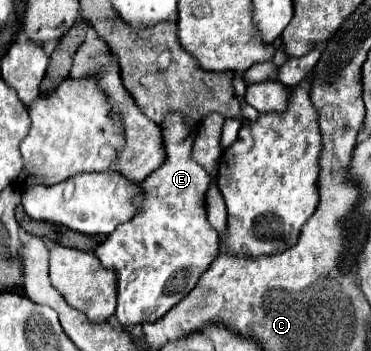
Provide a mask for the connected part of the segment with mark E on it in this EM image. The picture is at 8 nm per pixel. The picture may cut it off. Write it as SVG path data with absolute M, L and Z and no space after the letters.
M170 113L162 125L162 143L166 151L164 163L140 181L142 203L140 211L126 223L120 223L108 239L94 251L106 269L112 269L118 277L118 307L116 317L124 327L154 323L164 317L176 303L180 303L198 283L200 275L210 267L218 255L218 233L212 229L206 217L206 191L210 175L192 159L192 145L196 139L196 123L186 123L180 113Z

